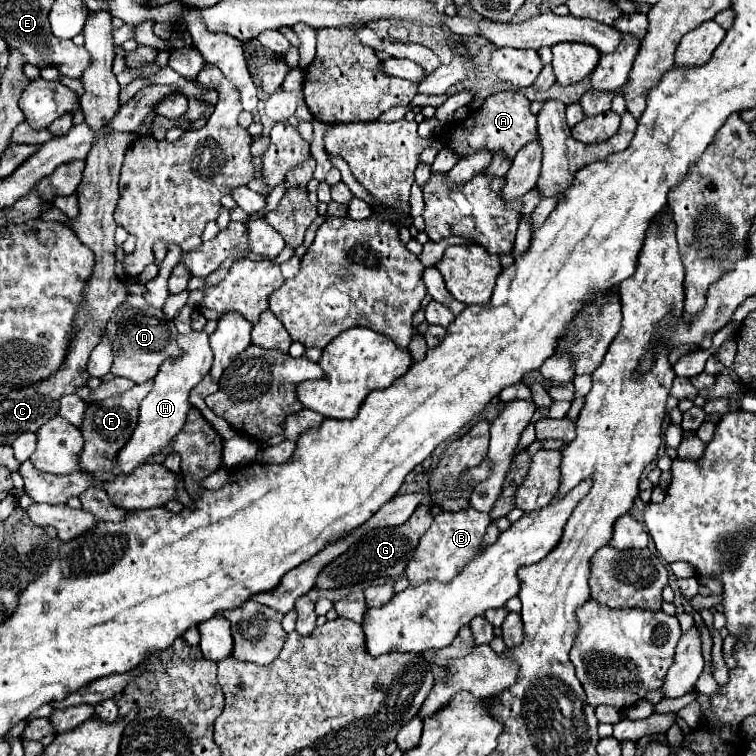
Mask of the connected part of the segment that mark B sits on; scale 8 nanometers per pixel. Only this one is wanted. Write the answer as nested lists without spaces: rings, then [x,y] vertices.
[[[474,508],[436,514],[434,524],[420,538],[418,548],[404,572],[410,586],[420,586],[420,582],[432,582],[432,580],[450,582],[452,578],[456,578],[456,574],[460,574],[460,570],[466,566],[466,562],[476,558],[476,554],[482,554],[482,550],[486,548],[484,536],[490,522],[492,518],[488,514],[482,514]]]

